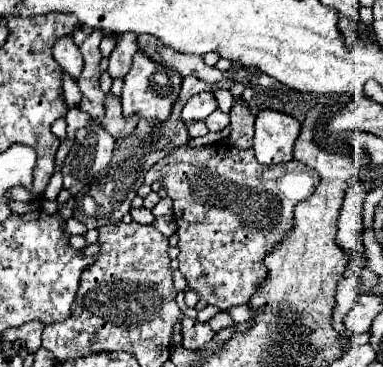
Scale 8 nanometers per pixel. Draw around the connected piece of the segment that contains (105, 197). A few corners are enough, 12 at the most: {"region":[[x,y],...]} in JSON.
{"region":[[184,78],[164,122],[142,120],[78,192],[74,218],[116,224],[144,174],[188,142],[184,104],[216,88]]}

